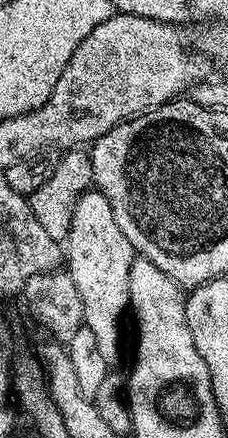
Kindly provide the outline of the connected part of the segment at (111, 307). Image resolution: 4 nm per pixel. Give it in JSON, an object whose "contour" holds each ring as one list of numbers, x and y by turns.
{"contour":[[90,190,75,202,67,241,67,271,83,302,84,327,95,334,99,350,110,366,121,360,121,319,130,311,129,279,135,253,127,234,119,230,111,202,101,192]]}

